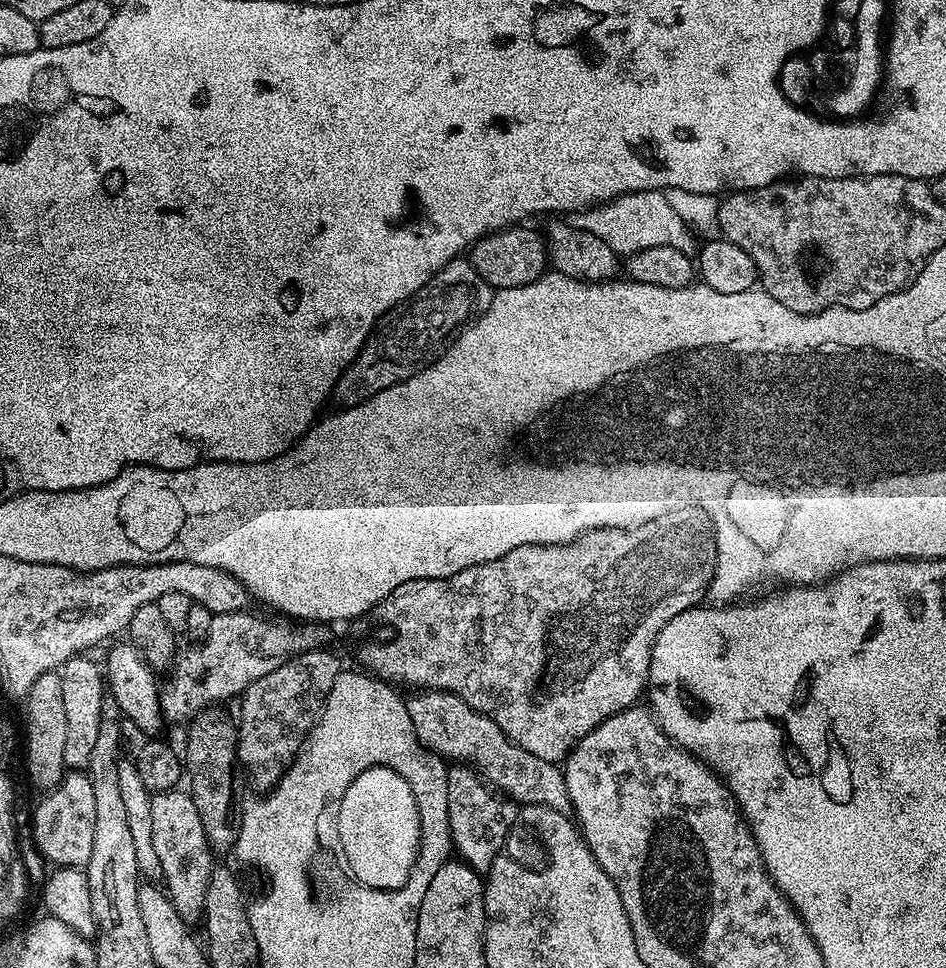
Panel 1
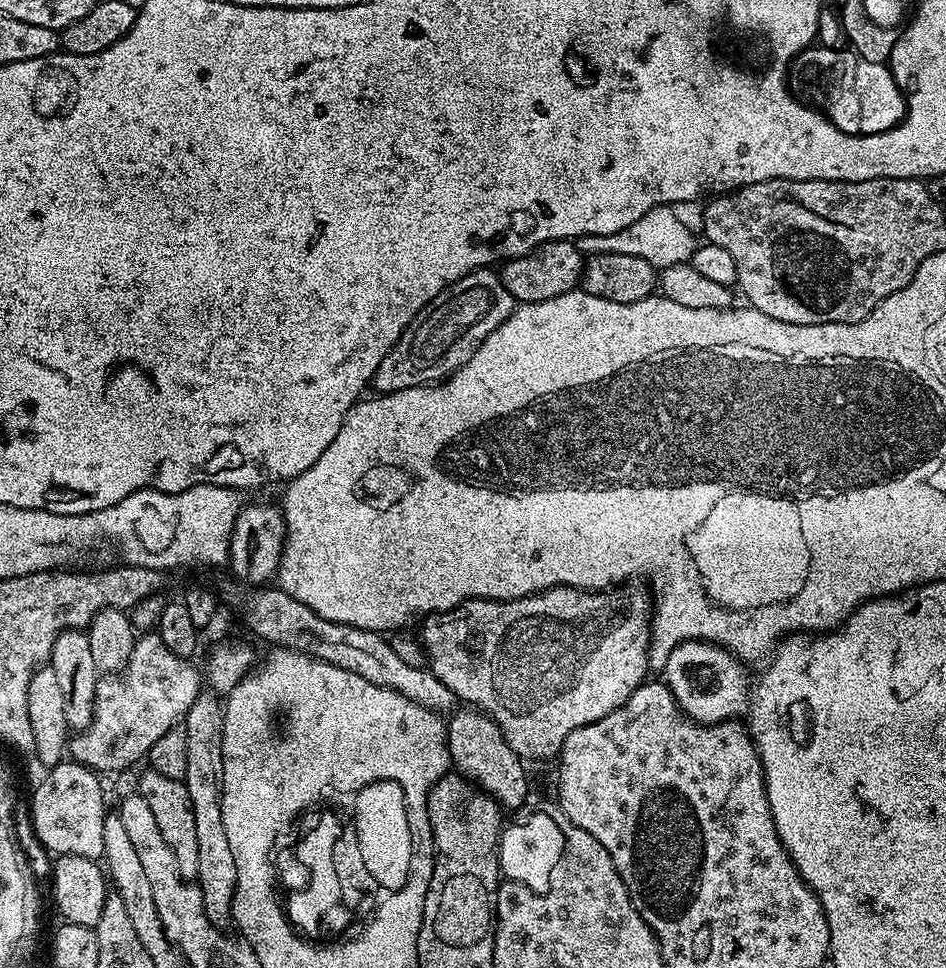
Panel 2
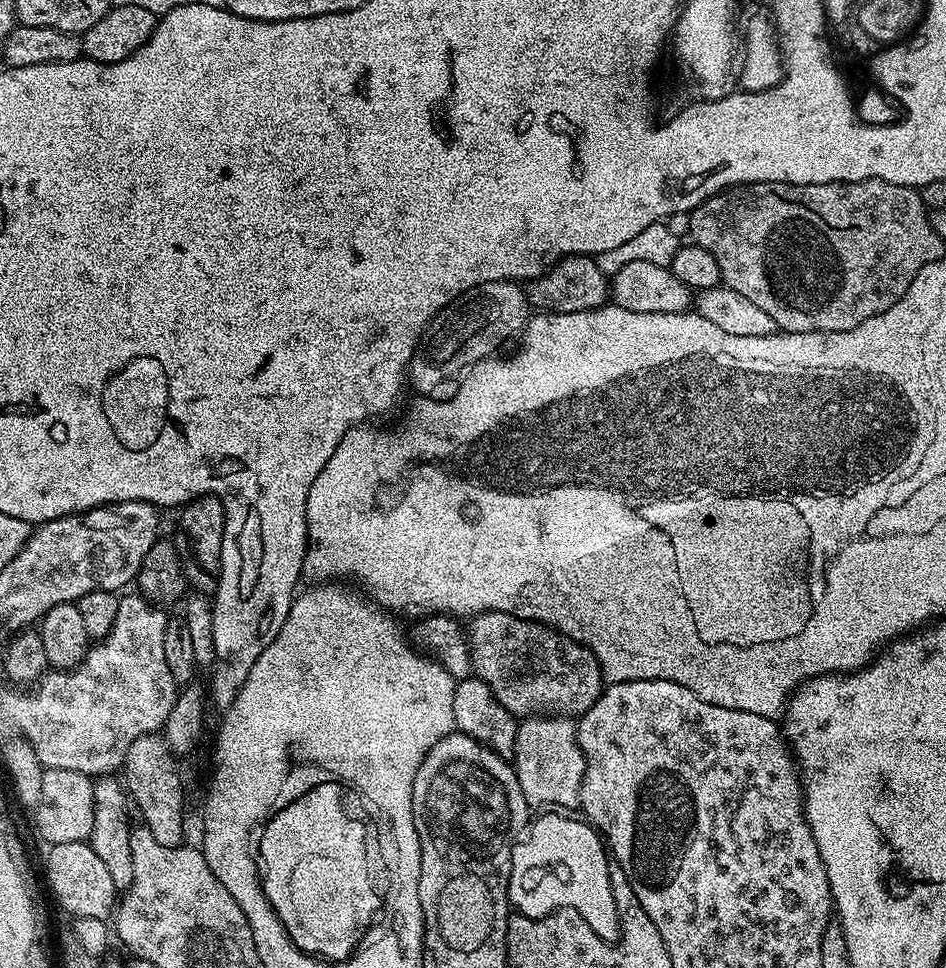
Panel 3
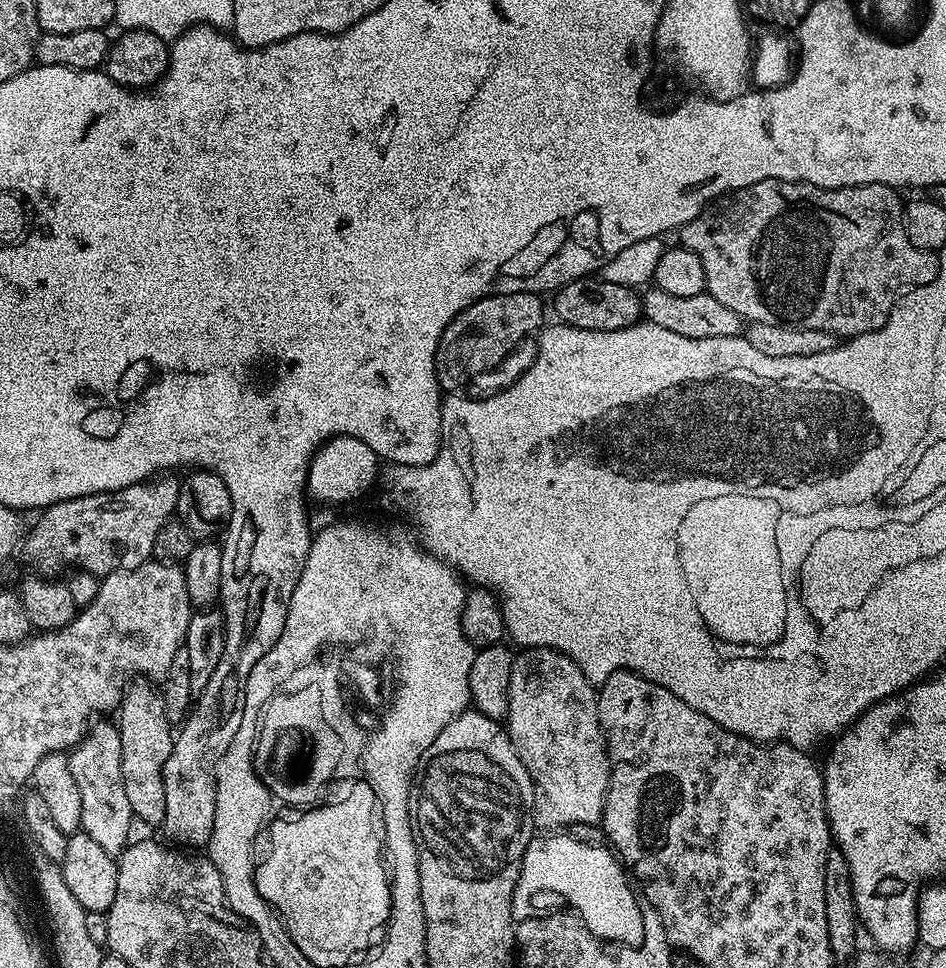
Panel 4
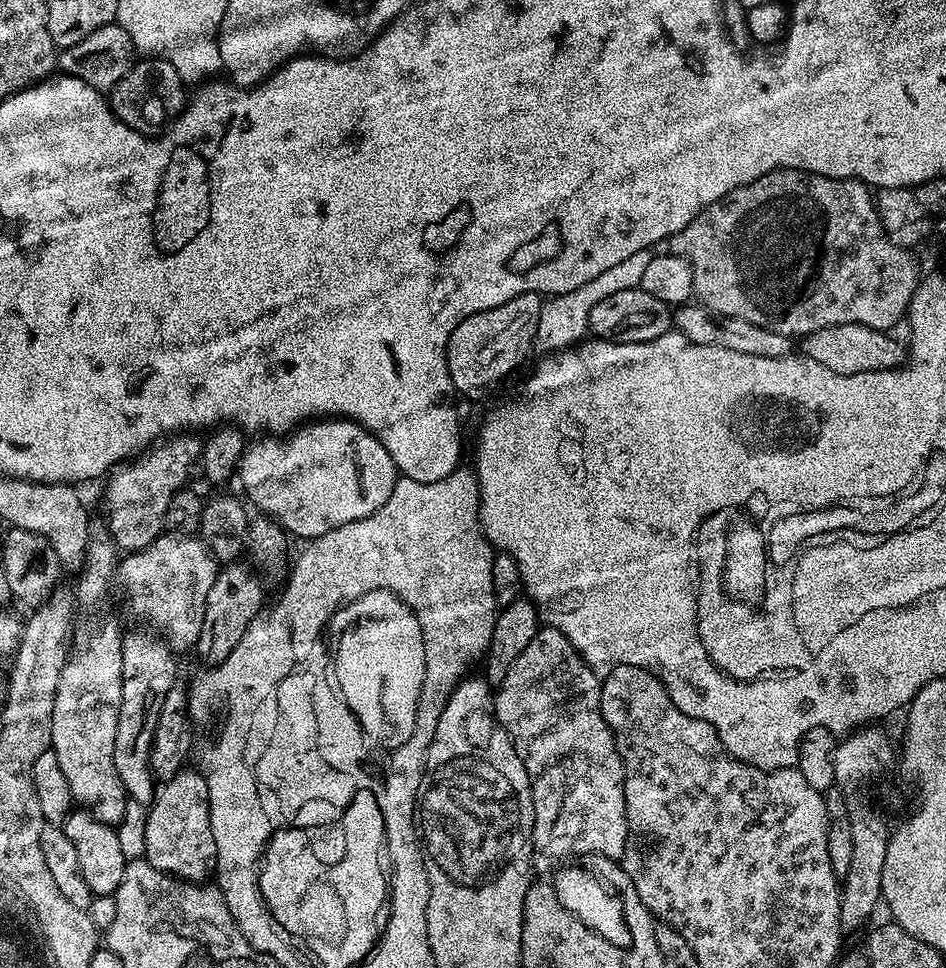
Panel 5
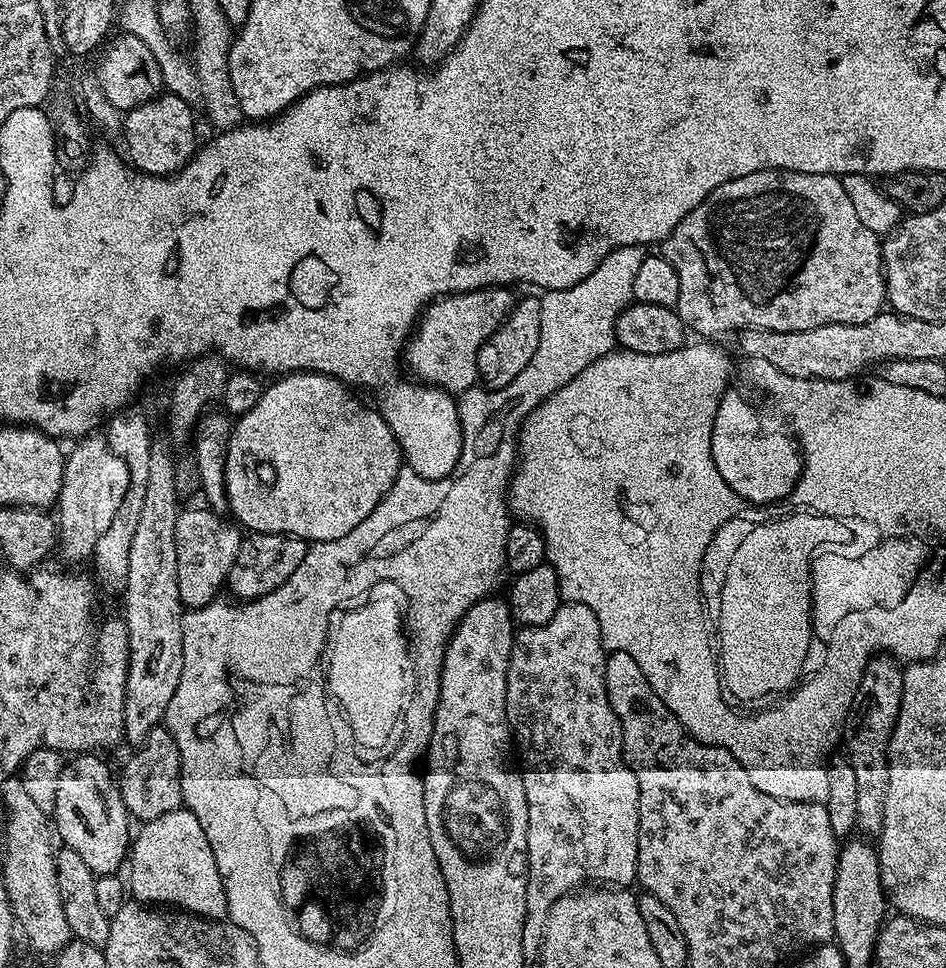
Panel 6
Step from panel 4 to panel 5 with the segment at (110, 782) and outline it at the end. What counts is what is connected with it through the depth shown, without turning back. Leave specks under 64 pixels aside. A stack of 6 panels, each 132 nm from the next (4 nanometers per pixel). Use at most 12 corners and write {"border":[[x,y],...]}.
{"border":[[100,620],[60,671],[51,751],[104,824],[130,809],[114,770],[124,636]]}

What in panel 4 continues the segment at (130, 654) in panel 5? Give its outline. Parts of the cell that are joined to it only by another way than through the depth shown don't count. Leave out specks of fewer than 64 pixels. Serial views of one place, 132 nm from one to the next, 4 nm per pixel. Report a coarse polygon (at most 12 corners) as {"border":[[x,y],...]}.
{"border":[[151,683],[118,709],[122,783],[137,821],[163,825],[174,726]]}

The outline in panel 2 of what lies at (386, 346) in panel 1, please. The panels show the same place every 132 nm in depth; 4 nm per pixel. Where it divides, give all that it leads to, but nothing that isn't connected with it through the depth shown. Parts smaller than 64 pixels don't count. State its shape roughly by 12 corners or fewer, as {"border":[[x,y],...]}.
{"border":[[491,267],[458,278],[382,358],[383,394],[447,380],[514,301]]}

